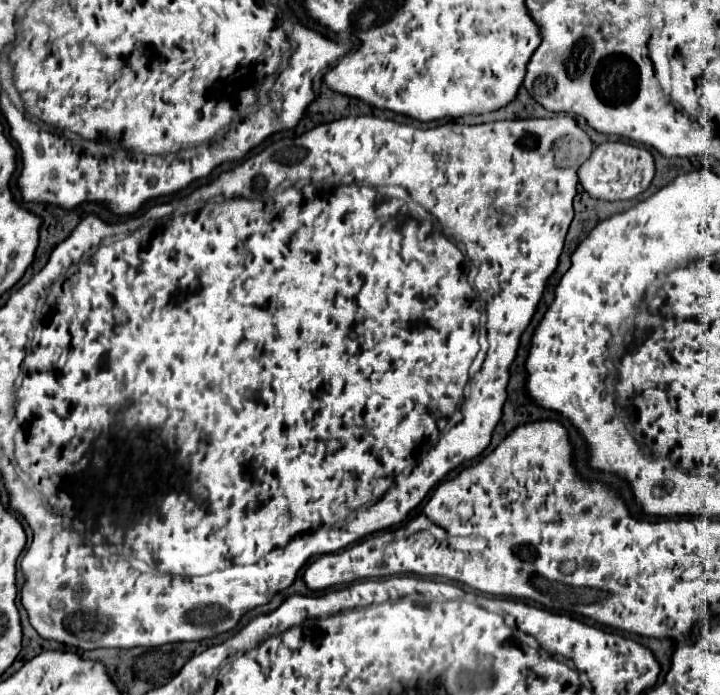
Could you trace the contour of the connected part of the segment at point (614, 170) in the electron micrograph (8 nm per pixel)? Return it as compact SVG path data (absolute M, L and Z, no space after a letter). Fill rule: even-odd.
M628 141L605 142L597 146L591 158L579 170L581 186L599 200L629 200L647 190L655 176L655 164L649 150Z

